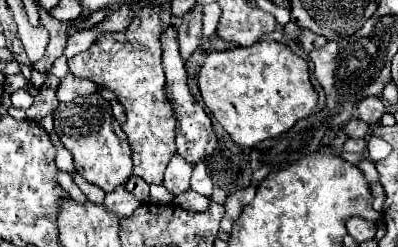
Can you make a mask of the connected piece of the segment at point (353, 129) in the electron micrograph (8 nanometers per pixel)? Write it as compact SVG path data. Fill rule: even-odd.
M351 118L349 124L345 126L347 130L347 136L353 136L353 138L363 138L367 132L369 132L369 124L361 118Z

